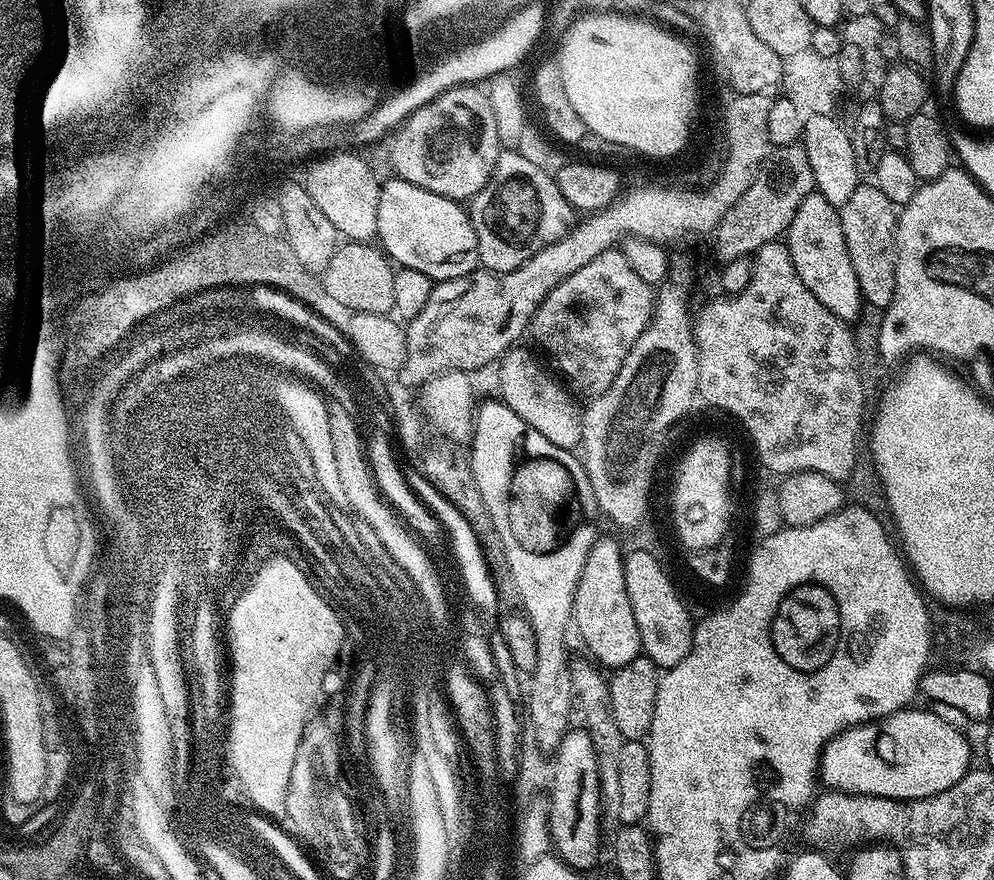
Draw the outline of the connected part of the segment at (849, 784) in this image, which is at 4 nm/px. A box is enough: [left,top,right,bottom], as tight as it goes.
[819,707,973,800]

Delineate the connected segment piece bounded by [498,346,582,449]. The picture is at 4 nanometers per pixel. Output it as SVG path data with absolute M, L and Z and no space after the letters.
M520 347L509 348L499 361L499 399L503 400L506 406L510 406L510 410L514 410L514 414L518 414L518 418L522 418L522 422L534 426L534 430L538 430L538 434L550 438L550 442L554 442L554 446L575 449L582 434L580 425L582 412L579 407L576 409L576 404L572 401L571 394L573 395L573 393L555 375L552 377L536 361L534 353L527 352L526 349Z

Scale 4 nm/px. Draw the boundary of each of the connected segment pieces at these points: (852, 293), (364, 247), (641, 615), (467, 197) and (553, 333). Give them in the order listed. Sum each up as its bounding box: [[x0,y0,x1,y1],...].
[[786,192,862,322],[322,241,396,315],[624,547,694,670],[392,83,502,202],[530,251,653,398]]

